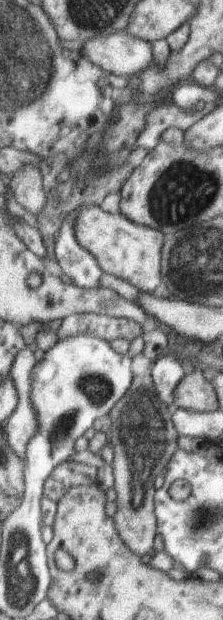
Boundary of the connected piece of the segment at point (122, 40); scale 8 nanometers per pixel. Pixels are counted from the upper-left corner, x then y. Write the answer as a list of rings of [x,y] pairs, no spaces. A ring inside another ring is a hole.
[[[126,30],[86,39],[80,53],[102,71],[127,79],[155,62],[152,44],[128,35]]]

